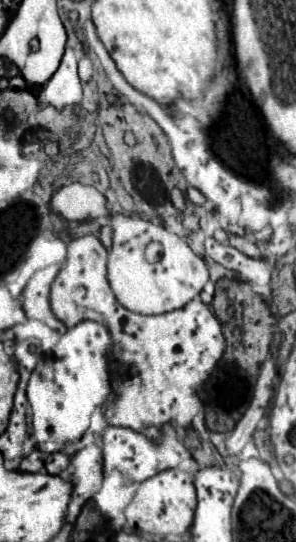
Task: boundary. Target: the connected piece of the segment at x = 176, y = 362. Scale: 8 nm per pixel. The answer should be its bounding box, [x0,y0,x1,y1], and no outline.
[51,235,225,443]

